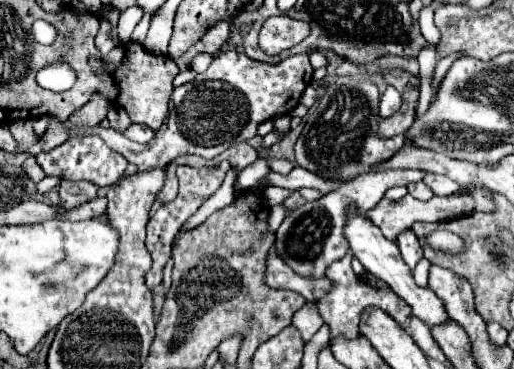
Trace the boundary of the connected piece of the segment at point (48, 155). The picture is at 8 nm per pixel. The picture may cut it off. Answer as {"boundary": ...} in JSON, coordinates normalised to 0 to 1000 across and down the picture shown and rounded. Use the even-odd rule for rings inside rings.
{"boundary":[[[138,369],[123,390],[115,390],[107,407],[72,417],[72,439],[80,444],[91,477],[111,477],[119,488],[142,488],[142,493],[169,488],[193,509],[228,499],[247,461],[243,428],[220,412],[212,396],[204,396],[204,385],[189,369]]]}

